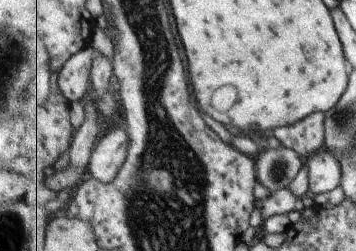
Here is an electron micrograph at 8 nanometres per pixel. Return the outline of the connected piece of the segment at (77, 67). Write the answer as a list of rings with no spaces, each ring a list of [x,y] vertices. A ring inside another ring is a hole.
[[[88,46],[78,52],[73,59],[62,68],[59,77],[59,86],[62,92],[66,94],[69,102],[81,101],[84,94],[90,89],[90,72],[94,68],[94,58],[97,51]]]

